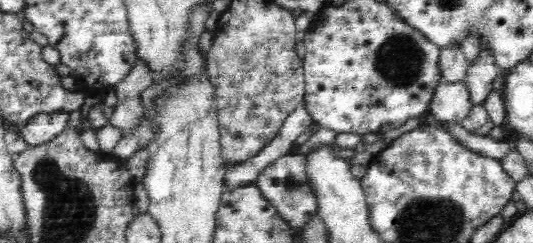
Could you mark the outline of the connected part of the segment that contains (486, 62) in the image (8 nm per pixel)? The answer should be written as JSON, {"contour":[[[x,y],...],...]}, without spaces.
{"contour":[[[482,47],[477,60],[468,66],[464,80],[469,91],[471,106],[481,106],[484,100],[494,91],[493,80],[499,75],[499,69],[495,67],[495,61],[487,47]]]}

